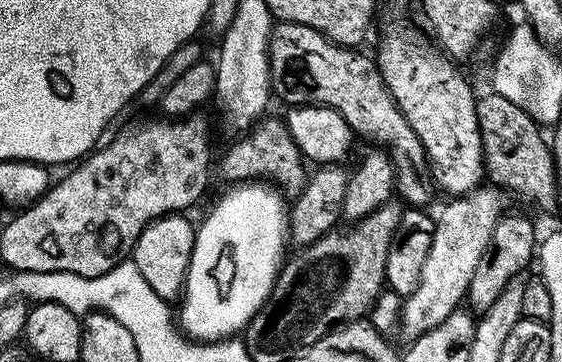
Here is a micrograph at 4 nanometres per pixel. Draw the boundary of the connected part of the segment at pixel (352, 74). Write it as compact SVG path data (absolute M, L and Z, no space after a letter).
M278 22L275 25L272 36L270 37L270 84L273 90L273 93L276 95L277 101L278 98L282 102L287 102L285 105L287 107L293 108L295 106L327 106L332 108L336 112L340 112L340 116L344 116L344 120L349 124L351 131L355 135L358 134L362 138L367 138L368 141L374 142L375 147L385 148L392 161L394 161L394 184L396 187L396 194L399 199L407 207L410 208L426 208L429 207L429 202L433 200L434 194L436 195L436 187L434 184L434 176L430 173L430 164L426 160L426 153L424 148L420 144L420 140L416 136L416 132L412 132L412 128L408 124L408 120L400 112L400 108L397 104L394 103L394 97L388 92L388 88L384 84L382 79L382 74L378 70L377 61L373 57L370 58L366 54L361 54L363 51L358 48L351 48L349 46L337 46L334 42L329 42L327 38L322 35L316 28L308 28L308 24L296 24L295 22Z

